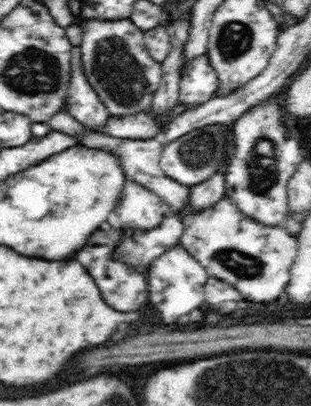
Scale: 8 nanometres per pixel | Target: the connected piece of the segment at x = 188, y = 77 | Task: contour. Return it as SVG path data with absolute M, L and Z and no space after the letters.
M207 54L190 59L182 73L178 103L185 104L185 110L200 106L215 97L219 78Z

